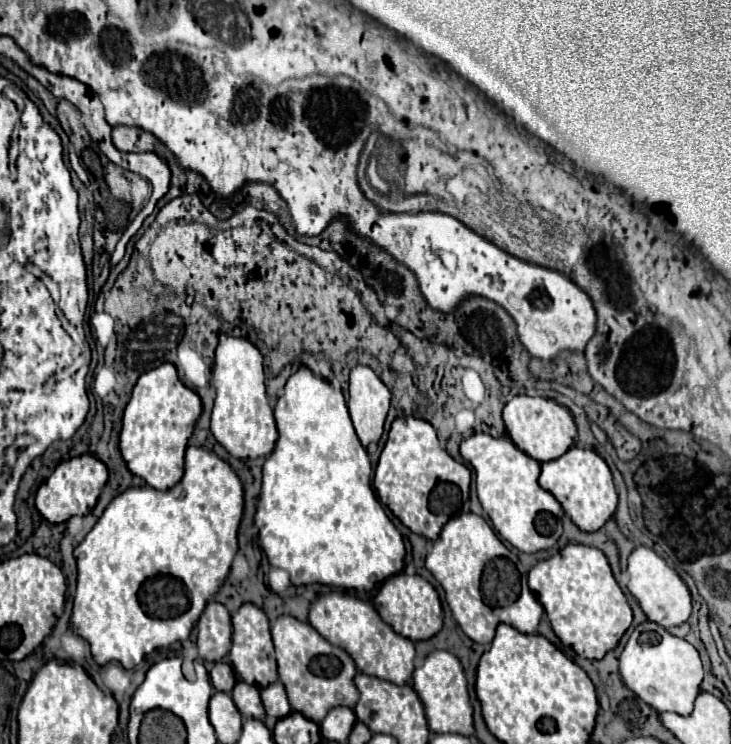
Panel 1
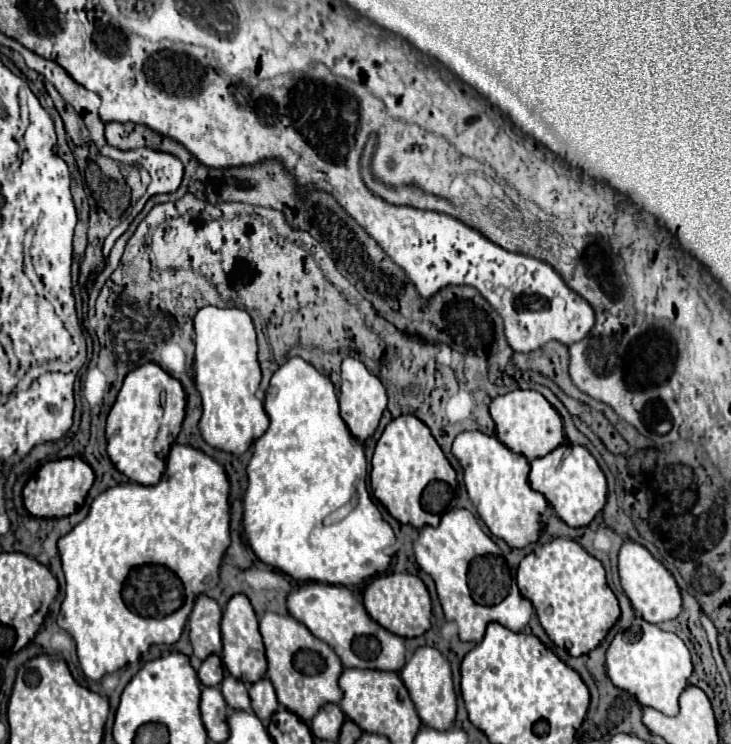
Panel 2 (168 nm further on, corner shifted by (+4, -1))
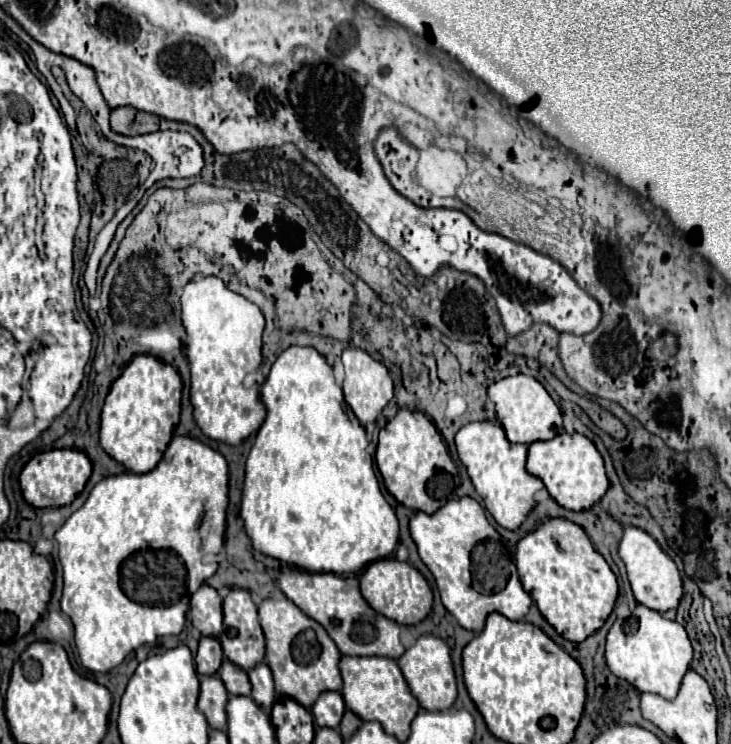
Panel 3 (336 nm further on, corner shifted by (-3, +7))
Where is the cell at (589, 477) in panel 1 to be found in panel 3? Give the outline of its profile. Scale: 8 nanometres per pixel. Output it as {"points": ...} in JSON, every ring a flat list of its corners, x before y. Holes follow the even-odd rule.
{"points":[[561,432,553,440,533,442,529,446,527,470,545,484,545,488,557,500,557,504,573,512,589,510,595,502,603,498,603,494,609,488,609,478,605,472,603,458,597,452,595,444,583,434,571,436,567,432]]}

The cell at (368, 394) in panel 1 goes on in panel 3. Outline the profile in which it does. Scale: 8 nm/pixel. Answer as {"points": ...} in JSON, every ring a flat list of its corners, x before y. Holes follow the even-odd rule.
{"points":[[347,348,343,352,343,364,345,364,345,382,343,382,343,394,345,402,357,416,357,420,365,426,369,422,375,422,377,416,383,412,383,408,391,402,393,398,393,380,387,372,387,368,373,360,365,350,361,348]]}

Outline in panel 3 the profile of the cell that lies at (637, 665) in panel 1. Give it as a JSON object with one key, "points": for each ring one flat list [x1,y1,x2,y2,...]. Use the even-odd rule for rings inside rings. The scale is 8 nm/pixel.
{"points":[[639,604,627,620,615,620,607,634,605,660,609,670,623,680,629,680,639,692,653,692,665,700,673,700,681,680,691,668,693,648,685,628,679,622,663,618,659,612]]}

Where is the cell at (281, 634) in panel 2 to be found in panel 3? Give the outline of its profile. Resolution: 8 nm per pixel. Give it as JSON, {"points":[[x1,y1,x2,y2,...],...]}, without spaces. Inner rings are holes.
{"points":[[263,600,259,604,259,622,267,640,265,662,273,672,277,694,289,696,301,706,311,708,323,692,339,692,343,688,343,678,339,672,339,648,325,628,313,618,305,616,291,600]]}

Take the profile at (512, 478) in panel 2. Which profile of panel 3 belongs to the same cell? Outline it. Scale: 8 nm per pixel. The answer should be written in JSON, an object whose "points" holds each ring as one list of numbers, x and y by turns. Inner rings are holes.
{"points":[[471,422,463,426,457,436,457,454,465,464,477,494,483,498,485,508,495,518,495,522,507,530,519,530,525,518,533,512,537,502,533,500,535,492,543,490,543,482,527,472,527,446,511,444,499,422]]}

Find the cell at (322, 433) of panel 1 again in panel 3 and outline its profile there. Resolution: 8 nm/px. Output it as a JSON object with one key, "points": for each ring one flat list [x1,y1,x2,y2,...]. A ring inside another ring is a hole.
{"points":[[303,346,287,348,275,360,275,364,269,372,269,378,265,380,265,384,261,388,261,402,267,408,267,416,265,416,263,426,257,432,255,444,253,444,249,458,247,458,247,468,245,468,247,474,245,474,243,500,241,500,241,518,245,522,245,532,251,538,253,548,267,554,267,556,295,564,295,566,309,570,309,572,333,572,333,574,359,574,371,562,391,556,391,552,395,550,395,546,399,542,399,522,397,522,393,508,387,504,387,500,383,498,383,494,379,490,379,482,373,472,373,458,367,452,369,442,365,436,365,428,359,424,359,420,353,416,351,408,345,404,343,390,341,390,341,386,335,384,333,368,327,364,327,360,315,348,303,348]]}

